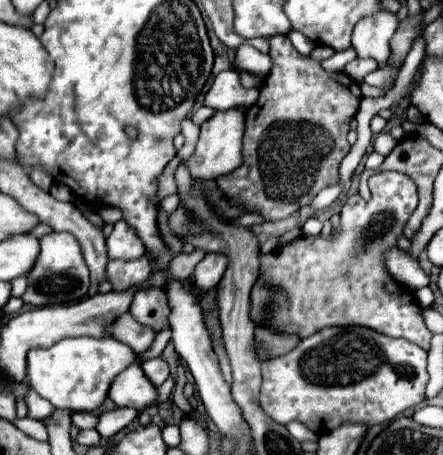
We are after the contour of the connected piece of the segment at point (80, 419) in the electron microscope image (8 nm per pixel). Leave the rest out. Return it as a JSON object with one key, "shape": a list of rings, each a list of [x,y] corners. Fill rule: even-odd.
{"shape":[[[74,412],[72,414],[72,424],[80,430],[86,430],[86,428],[96,428],[98,424],[98,416],[92,414],[92,412]]]}

